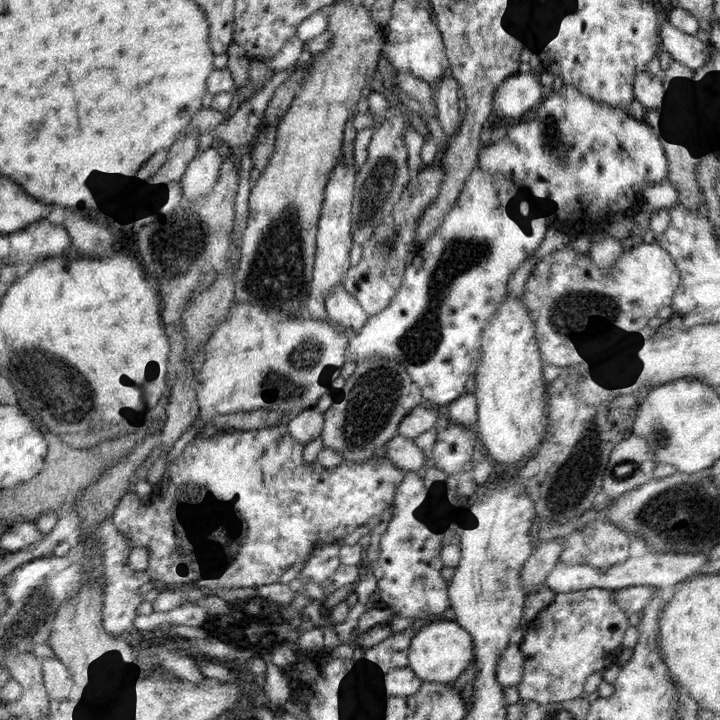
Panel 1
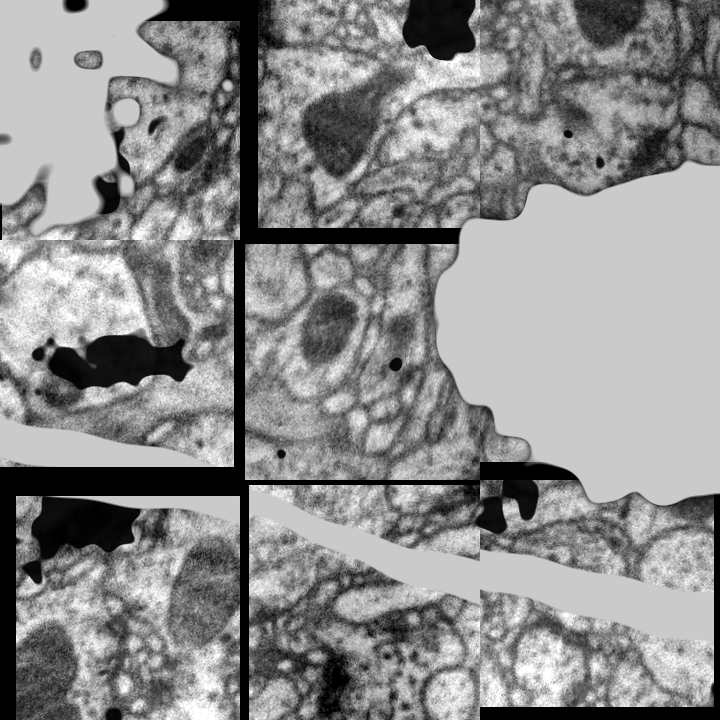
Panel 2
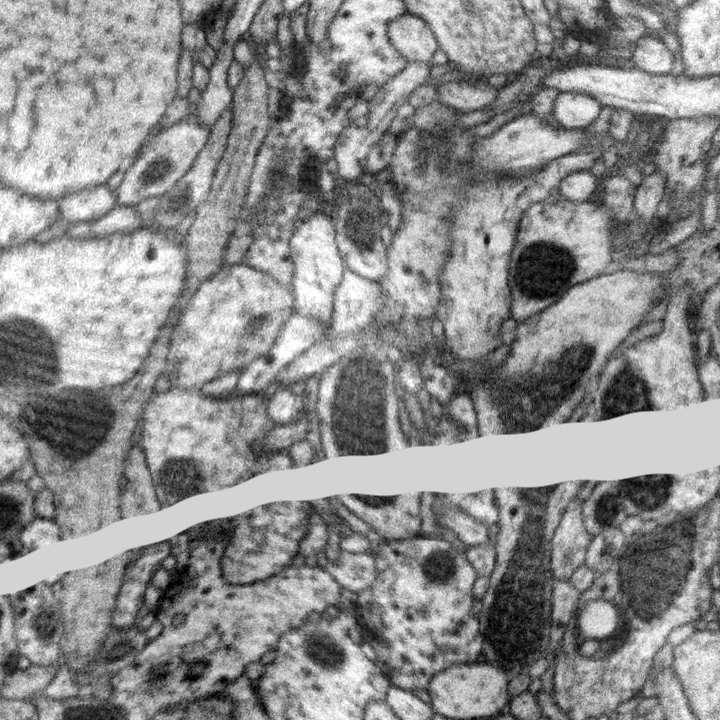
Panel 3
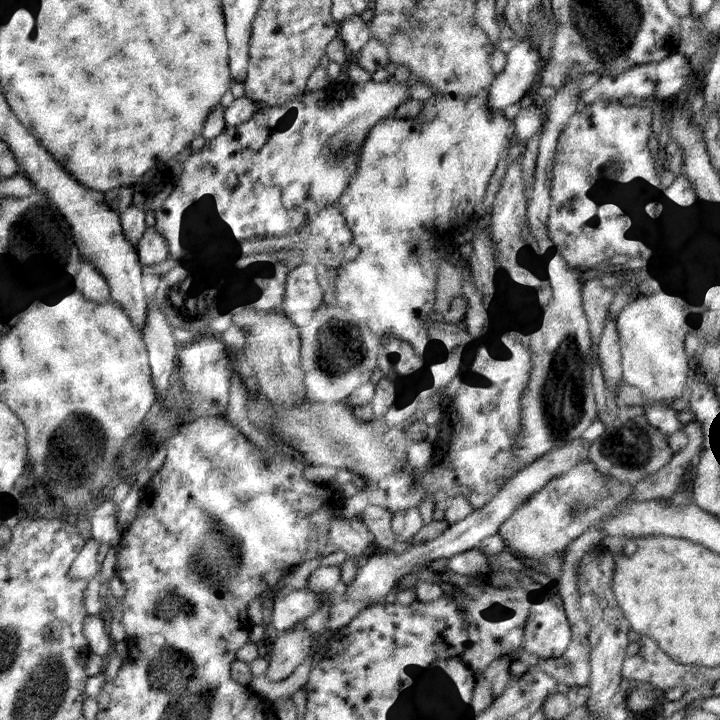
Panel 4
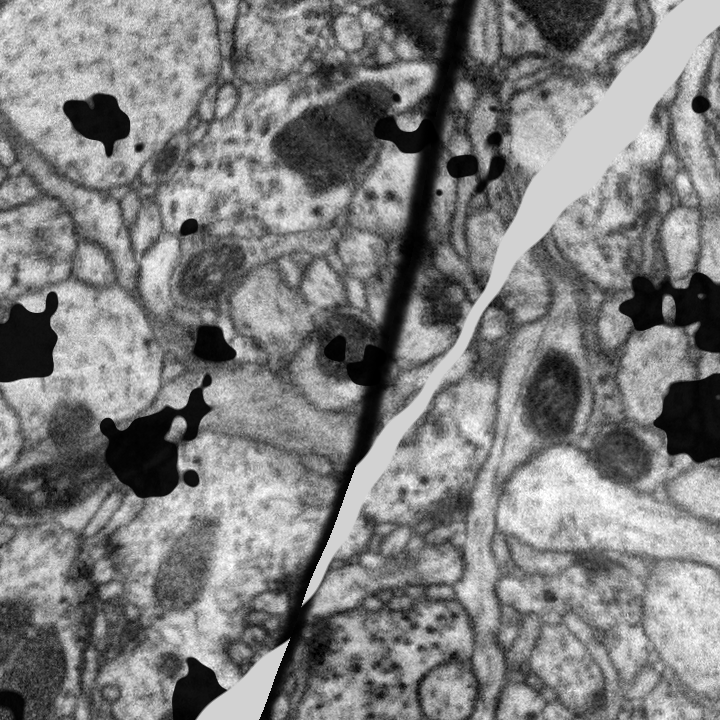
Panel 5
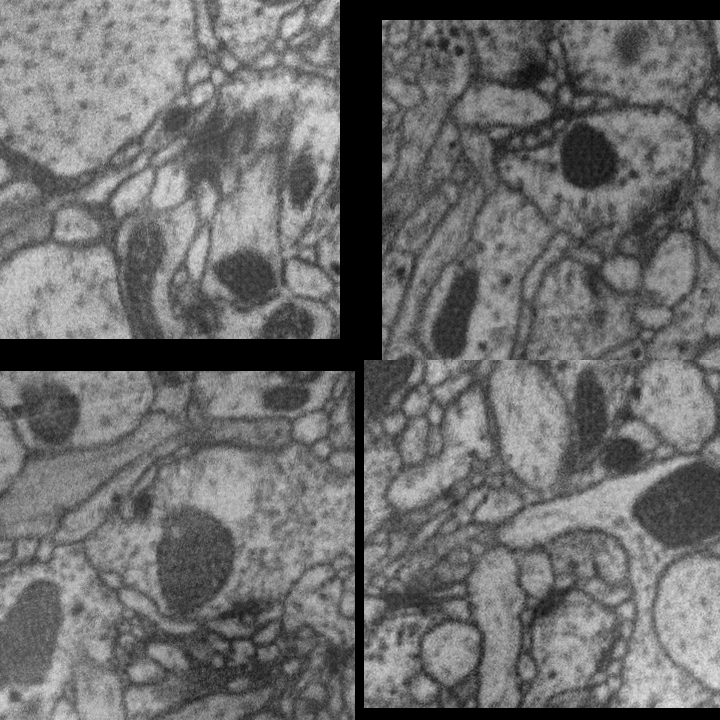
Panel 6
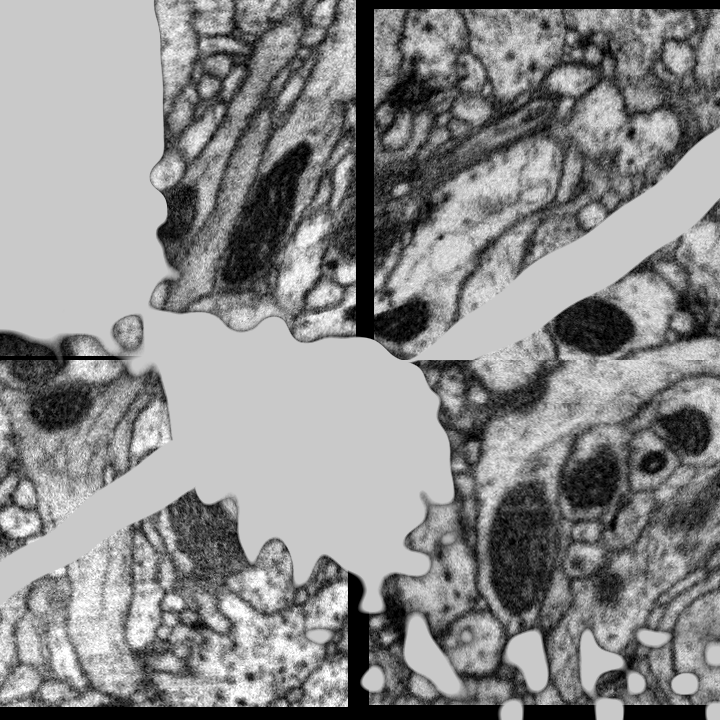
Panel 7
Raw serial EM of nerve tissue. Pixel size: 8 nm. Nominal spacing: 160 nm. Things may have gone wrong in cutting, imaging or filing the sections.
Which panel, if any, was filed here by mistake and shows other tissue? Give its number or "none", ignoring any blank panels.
none

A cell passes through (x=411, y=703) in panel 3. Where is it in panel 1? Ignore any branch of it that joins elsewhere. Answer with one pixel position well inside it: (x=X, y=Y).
(x=402, y=682)

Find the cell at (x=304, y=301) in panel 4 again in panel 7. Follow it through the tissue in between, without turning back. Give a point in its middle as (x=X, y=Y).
(x=324, y=297)

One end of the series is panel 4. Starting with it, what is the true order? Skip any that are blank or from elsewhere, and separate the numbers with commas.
4, 5, 2, 6, 1, 7, 3

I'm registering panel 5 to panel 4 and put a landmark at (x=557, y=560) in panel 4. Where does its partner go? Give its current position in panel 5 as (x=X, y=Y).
(x=562, y=571)

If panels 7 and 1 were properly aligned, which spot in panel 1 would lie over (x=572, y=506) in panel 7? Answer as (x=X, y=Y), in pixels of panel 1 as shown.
(x=548, y=525)

